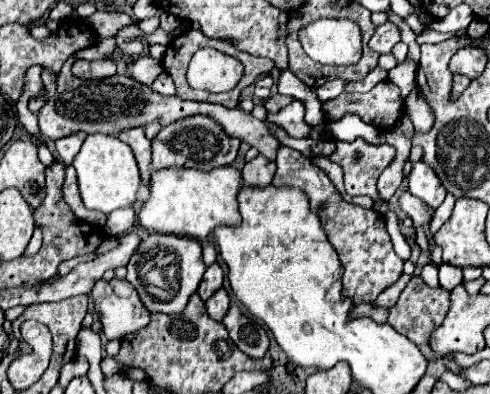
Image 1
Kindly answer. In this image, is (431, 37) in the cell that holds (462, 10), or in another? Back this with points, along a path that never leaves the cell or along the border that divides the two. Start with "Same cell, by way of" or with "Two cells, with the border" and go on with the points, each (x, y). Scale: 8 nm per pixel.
Two cells, with the border (430, 30), (434, 30), (440, 33), (454, 33), (463, 29), (468, 29)

